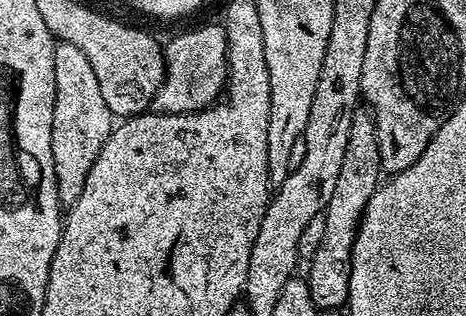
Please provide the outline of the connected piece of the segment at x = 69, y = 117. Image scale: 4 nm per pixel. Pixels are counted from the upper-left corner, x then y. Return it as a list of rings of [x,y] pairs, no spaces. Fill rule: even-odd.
[[[64,41],[56,42],[54,52],[54,128],[52,151],[54,152],[54,176],[58,184],[61,203],[71,204],[82,196],[82,184],[102,152],[102,144],[111,136],[114,117],[102,100],[97,77],[82,52],[82,48]]]

